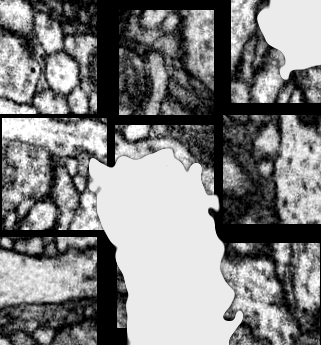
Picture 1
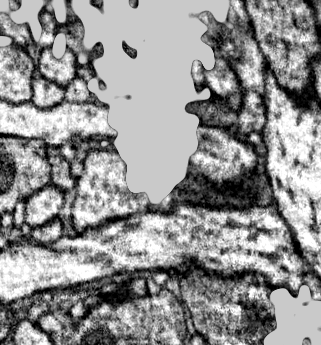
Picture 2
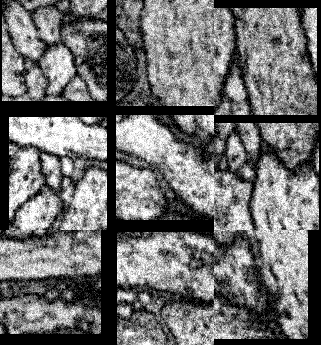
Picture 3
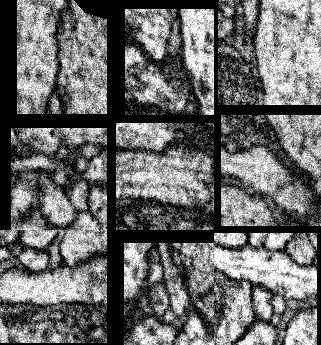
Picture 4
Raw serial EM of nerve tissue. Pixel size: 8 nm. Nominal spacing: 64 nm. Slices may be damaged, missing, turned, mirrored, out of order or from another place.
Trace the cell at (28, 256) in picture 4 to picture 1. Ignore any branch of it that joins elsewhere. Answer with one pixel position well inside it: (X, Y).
(34, 247)

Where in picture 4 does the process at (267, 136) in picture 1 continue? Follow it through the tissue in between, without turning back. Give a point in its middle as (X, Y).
(160, 301)

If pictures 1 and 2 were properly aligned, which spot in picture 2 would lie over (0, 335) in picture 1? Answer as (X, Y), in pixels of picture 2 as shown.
(32, 322)

